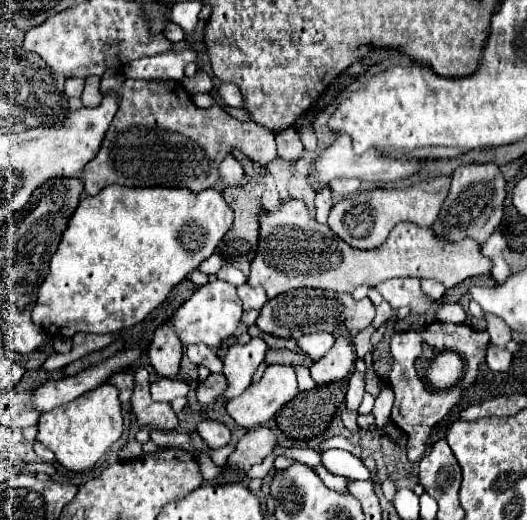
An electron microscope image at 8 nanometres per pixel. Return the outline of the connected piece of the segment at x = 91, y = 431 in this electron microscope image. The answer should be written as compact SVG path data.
M103 383L99 389L85 393L83 397L59 405L47 413L41 413L37 423L37 441L55 453L55 459L69 471L81 473L93 469L97 461L111 449L111 445L121 437L123 417L117 387Z

